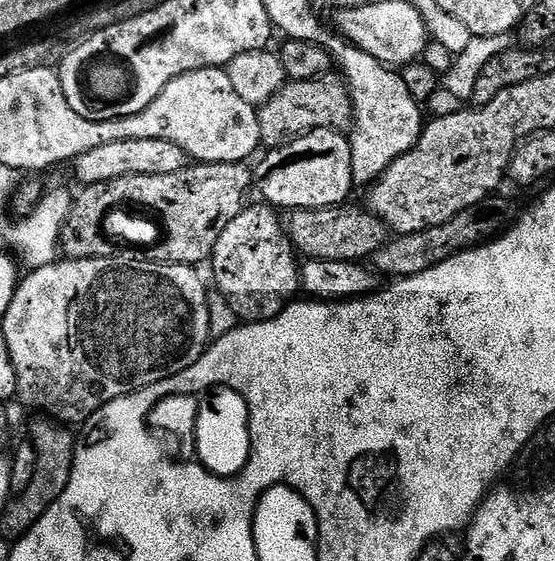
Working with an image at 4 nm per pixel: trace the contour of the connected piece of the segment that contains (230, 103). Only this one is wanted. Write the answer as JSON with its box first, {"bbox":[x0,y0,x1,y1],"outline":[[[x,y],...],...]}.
{"bbox":[133,68,259,164],"outline":[[[202,68],[196,72],[186,72],[183,76],[173,78],[164,88],[158,89],[155,101],[148,104],[144,112],[134,117],[133,124],[135,124],[135,128],[133,128],[133,135],[142,140],[168,140],[173,142],[186,150],[188,157],[195,162],[204,164],[241,164],[250,161],[250,156],[259,148],[259,116],[255,112],[258,112],[256,105],[245,102],[245,98],[241,98],[235,93],[233,82],[229,82],[229,74],[223,68]]]}

